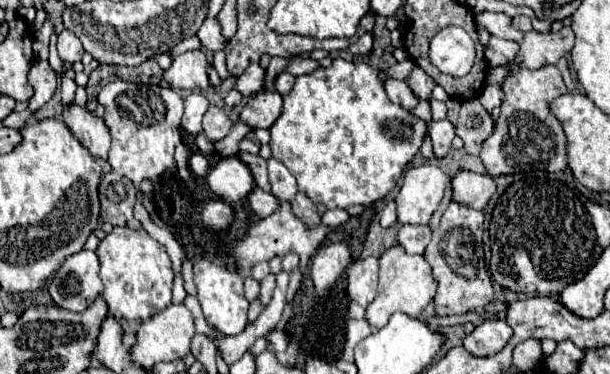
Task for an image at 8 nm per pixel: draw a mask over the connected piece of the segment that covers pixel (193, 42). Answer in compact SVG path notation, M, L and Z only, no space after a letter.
M194 35L194 37L188 37L188 39L184 39L182 43L178 43L170 53L172 53L172 57L176 57L176 55L180 55L180 53L184 53L184 51L200 49L200 47L202 47L202 43L200 43L200 39Z

